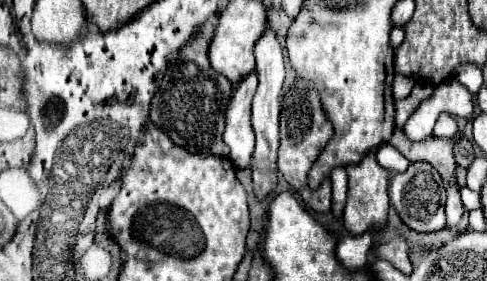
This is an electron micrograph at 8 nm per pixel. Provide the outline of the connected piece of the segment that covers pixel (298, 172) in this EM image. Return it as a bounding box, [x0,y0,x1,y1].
[278,79,334,213]

